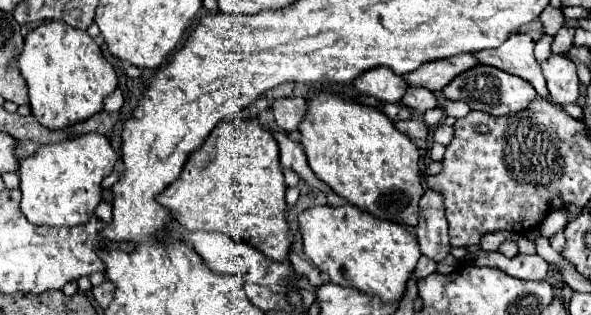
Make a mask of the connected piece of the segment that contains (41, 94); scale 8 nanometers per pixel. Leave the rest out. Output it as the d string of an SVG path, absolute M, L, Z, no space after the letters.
M48 21L26 35L18 69L28 83L32 115L48 129L66 129L102 111L102 101L116 89L114 67L104 59L94 39L62 21Z

